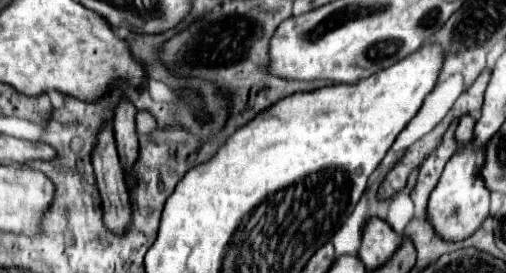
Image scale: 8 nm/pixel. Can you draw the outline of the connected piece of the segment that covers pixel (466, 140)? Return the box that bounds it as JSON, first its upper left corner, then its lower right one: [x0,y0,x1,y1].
[454,114,476,146]

